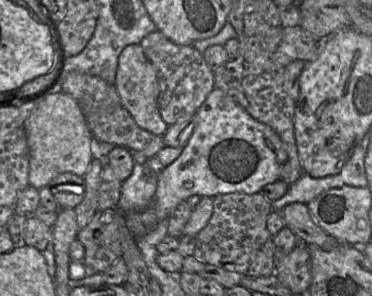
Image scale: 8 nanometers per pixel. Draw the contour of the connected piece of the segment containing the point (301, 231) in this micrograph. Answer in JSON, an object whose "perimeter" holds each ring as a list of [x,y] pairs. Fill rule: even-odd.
{"perimeter":[[[290,203],[280,213],[285,225],[302,243],[315,244],[325,251],[330,251],[340,244],[335,237],[326,233],[315,223],[306,204]]]}

